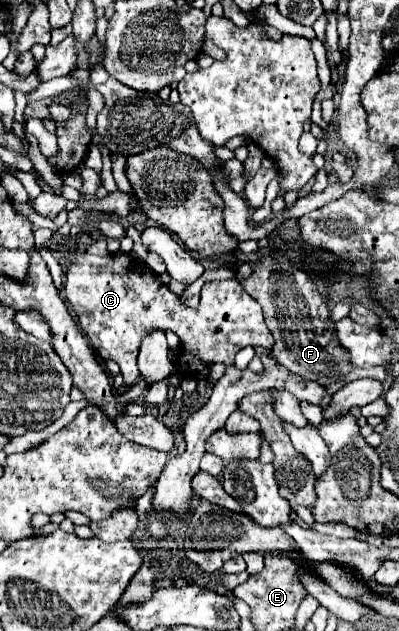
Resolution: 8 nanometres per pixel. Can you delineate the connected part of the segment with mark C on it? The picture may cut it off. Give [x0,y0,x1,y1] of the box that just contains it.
[65,254,273,384]

